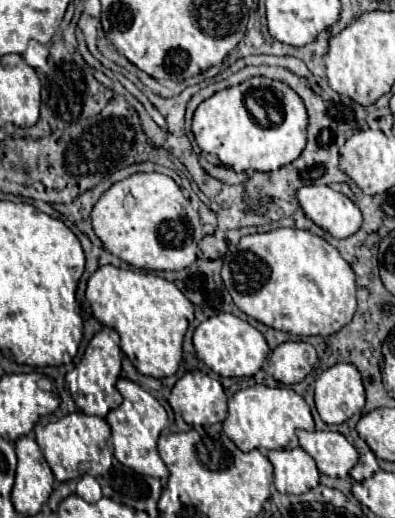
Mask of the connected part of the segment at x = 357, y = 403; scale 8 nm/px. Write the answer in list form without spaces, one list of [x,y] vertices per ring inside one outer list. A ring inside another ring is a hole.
[[[335,364],[321,372],[315,382],[315,406],[329,426],[343,424],[365,406],[365,390],[353,364]]]

